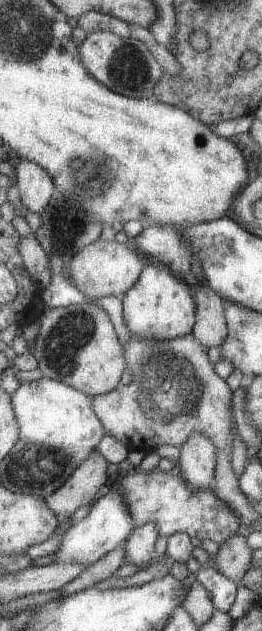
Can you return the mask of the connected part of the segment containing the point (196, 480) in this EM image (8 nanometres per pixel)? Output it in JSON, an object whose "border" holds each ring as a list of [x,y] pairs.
{"border":[[[201,433],[189,435],[181,445],[175,471],[179,479],[195,491],[209,491],[214,483],[215,447],[208,437]]]}

